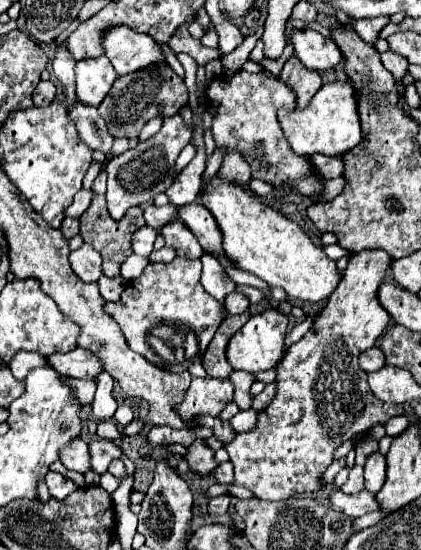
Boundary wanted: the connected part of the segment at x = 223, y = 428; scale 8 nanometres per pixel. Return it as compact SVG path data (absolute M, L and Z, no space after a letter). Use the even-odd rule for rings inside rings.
M201 416L201 418L197 420L197 428L201 428L201 426L213 428L213 430L215 430L215 438L219 438L223 444L227 444L227 442L231 442L231 440L235 438L235 432L233 432L231 424L229 424L229 422L221 422L219 418Z

